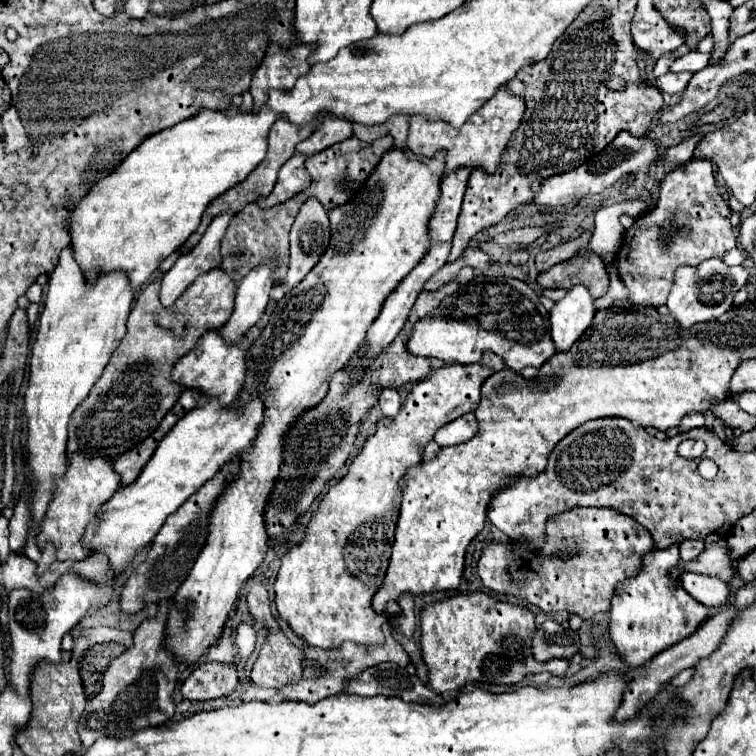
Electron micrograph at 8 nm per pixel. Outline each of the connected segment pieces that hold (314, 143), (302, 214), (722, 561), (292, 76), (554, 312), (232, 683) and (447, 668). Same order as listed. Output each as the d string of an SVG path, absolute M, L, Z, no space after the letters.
M330 114L322 120L322 124L312 132L310 138L306 138L304 142L300 142L296 146L296 150L304 152L304 154L316 154L340 140L350 138L350 136L352 136L352 122L342 116Z
M306 198L290 230L290 264L284 288L290 290L316 266L324 248L328 248L330 224L324 204L316 198Z
M726 540L706 544L704 552L696 560L692 560L688 564L684 564L680 560L678 566L684 566L684 570L690 570L690 572L700 572L706 576L720 578L722 582L730 582L736 574L736 568L730 558L730 546Z
M269 42L264 68L268 76L268 86L274 90L290 90L297 78L310 70L307 61L312 51L310 45L297 44L290 49L293 50L282 50L276 43Z
M574 286L568 294L550 310L550 334L558 350L570 350L570 346L586 332L596 314L594 298L588 288Z
M204 662L182 682L182 696L186 700L214 700L234 692L238 684L236 666L220 662Z
M484 592L456 594L422 606L420 628L420 648L430 672L430 686L438 694L458 690L466 682L516 684L528 674L538 674L544 670L564 676L568 666L568 662L560 658L538 662L532 656L530 638L534 632L534 614L528 608L500 602Z

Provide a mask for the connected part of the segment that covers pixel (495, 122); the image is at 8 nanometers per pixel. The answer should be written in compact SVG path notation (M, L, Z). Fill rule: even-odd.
M500 86L494 92L494 96L484 104L484 108L472 114L460 128L454 128L446 124L444 120L428 120L416 114L410 116L410 134L408 134L406 148L422 156L434 156L436 150L444 148L446 150L446 172L460 168L460 166L484 168L486 172L494 172L496 166L500 164L502 150L506 148L522 114L524 114L524 98L514 96L506 86Z

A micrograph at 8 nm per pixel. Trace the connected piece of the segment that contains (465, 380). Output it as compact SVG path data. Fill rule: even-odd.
M484 352L482 360L476 364L442 366L432 372L424 382L420 380L418 384L414 384L404 406L400 408L400 414L392 420L382 418L378 422L376 432L366 440L362 452L350 464L348 474L322 498L322 504L312 516L302 542L282 558L282 566L274 582L276 610L304 644L324 650L340 648L344 642L356 642L366 646L384 644L382 624L388 622L392 616L400 616L402 610L398 604L394 604L394 610L388 608L386 614L378 614L372 608L372 598L378 592L390 562L394 524L398 518L398 480L404 478L410 468L422 464L424 448L434 438L436 430L476 408L480 400L482 382L502 368L504 360L492 356L492 352Z

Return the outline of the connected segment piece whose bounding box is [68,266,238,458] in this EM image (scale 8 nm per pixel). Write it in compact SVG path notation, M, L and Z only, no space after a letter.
M218 266L218 268L212 268L210 272L198 276L190 284L190 288L186 288L184 294L170 308L164 308L162 302L160 302L162 276L164 276L164 272L160 272L152 282L148 282L144 286L144 290L138 294L138 298L134 302L134 308L128 316L128 324L126 324L128 332L126 332L124 340L114 350L108 366L104 368L98 382L92 386L88 398L70 416L68 456L74 454L74 452L80 452L84 456L116 458L116 456L128 452L130 448L138 446L142 440L146 440L158 428L158 424L162 422L166 412L178 402L178 398L184 390L184 386L176 384L170 376L170 372L174 370L174 364L194 348L198 338L208 328L220 328L232 316L238 282L224 268Z

